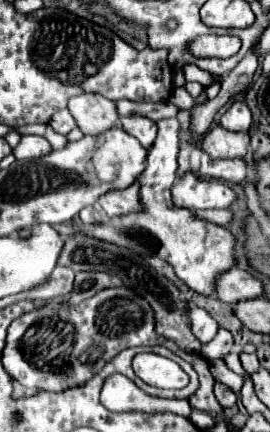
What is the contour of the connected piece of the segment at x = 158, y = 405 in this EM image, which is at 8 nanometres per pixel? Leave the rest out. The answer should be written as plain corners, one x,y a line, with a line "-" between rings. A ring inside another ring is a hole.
114,374
104,380
100,400
112,412
142,410
142,412
176,412
180,416
190,416
192,412
188,400
178,400
178,398
164,400
148,396
130,378
122,374

